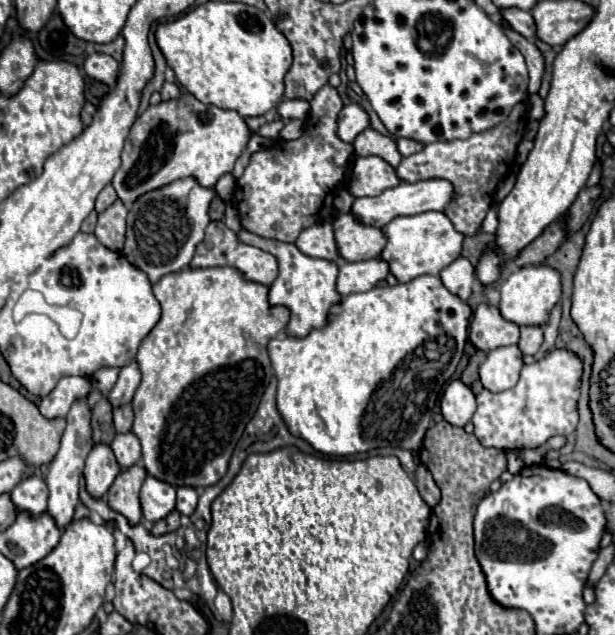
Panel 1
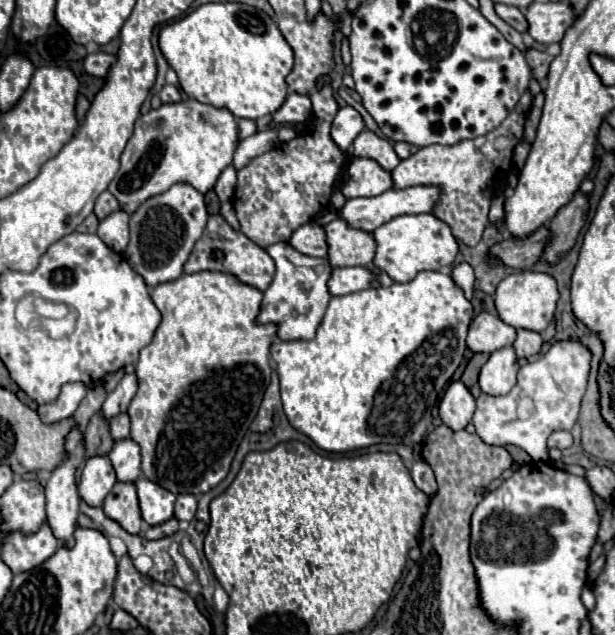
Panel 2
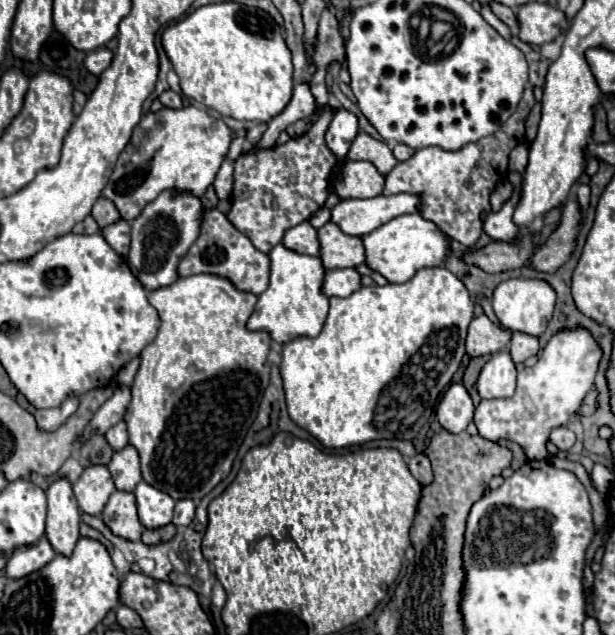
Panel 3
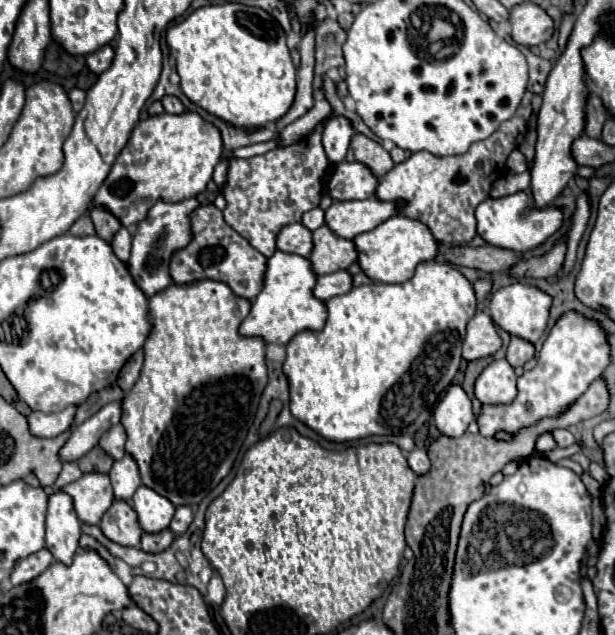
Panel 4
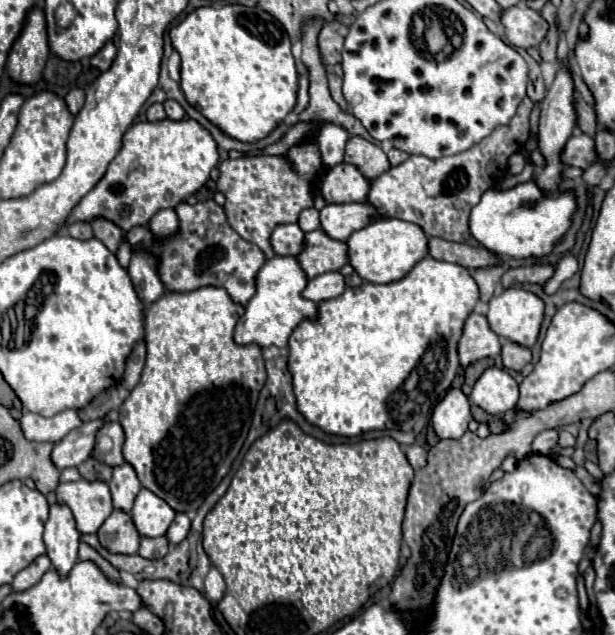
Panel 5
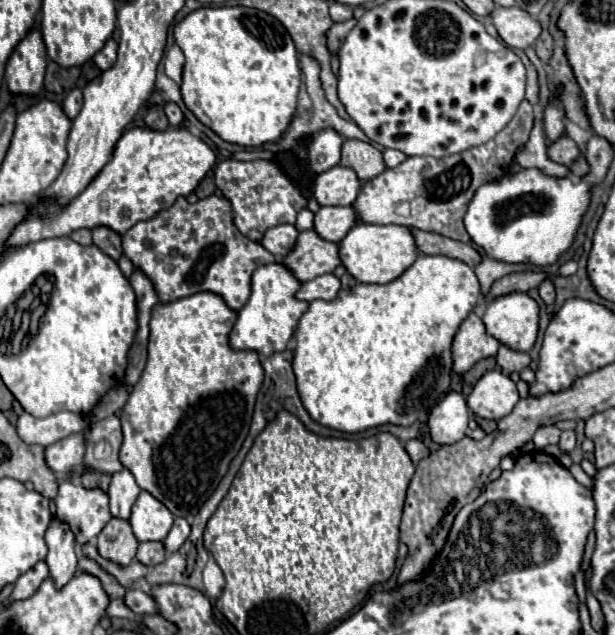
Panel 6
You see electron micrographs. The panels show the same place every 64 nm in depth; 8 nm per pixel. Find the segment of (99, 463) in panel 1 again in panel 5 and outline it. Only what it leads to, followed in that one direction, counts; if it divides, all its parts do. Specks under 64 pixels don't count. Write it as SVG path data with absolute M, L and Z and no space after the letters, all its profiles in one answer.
M60 482L56 488L58 502L68 506L80 534L96 534L112 512L112 498L104 482Z

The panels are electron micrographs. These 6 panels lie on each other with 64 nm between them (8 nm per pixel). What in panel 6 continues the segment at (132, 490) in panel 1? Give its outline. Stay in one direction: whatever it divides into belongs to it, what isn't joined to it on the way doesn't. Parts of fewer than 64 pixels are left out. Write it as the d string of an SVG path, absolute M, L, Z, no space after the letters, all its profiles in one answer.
M112 518L98 536L100 556L120 566L128 566L134 560L136 548L138 548L138 540L132 534L130 524L118 518Z

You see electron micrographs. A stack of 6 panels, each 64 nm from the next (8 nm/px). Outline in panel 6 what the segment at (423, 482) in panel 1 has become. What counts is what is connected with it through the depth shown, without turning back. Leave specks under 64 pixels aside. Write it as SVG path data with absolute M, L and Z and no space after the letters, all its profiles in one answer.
M412 438L412 440L408 440L406 444L404 444L404 448L406 448L406 452L410 454L410 458L412 458L412 462L416 464L418 460L422 460L424 456L426 456L426 446L424 446L424 442L422 440L418 440L418 438Z

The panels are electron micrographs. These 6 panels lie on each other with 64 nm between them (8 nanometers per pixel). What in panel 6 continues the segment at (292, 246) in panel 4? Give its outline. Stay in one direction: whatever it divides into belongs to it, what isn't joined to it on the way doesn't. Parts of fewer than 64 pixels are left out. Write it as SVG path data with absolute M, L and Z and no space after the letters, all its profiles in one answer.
M280 224L280 226L274 226L274 228L266 230L260 244L268 252L272 252L274 258L282 258L292 250L292 246L296 242L296 236L298 236L298 230L292 224Z

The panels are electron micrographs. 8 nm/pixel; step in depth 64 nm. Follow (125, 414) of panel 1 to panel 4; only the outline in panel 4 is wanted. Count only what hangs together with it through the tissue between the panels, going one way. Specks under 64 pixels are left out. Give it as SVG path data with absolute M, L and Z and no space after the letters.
M116 424L108 432L104 432L104 436L98 440L98 446L114 460L120 460L120 456L124 456L124 442L126 442L126 430L122 424Z

